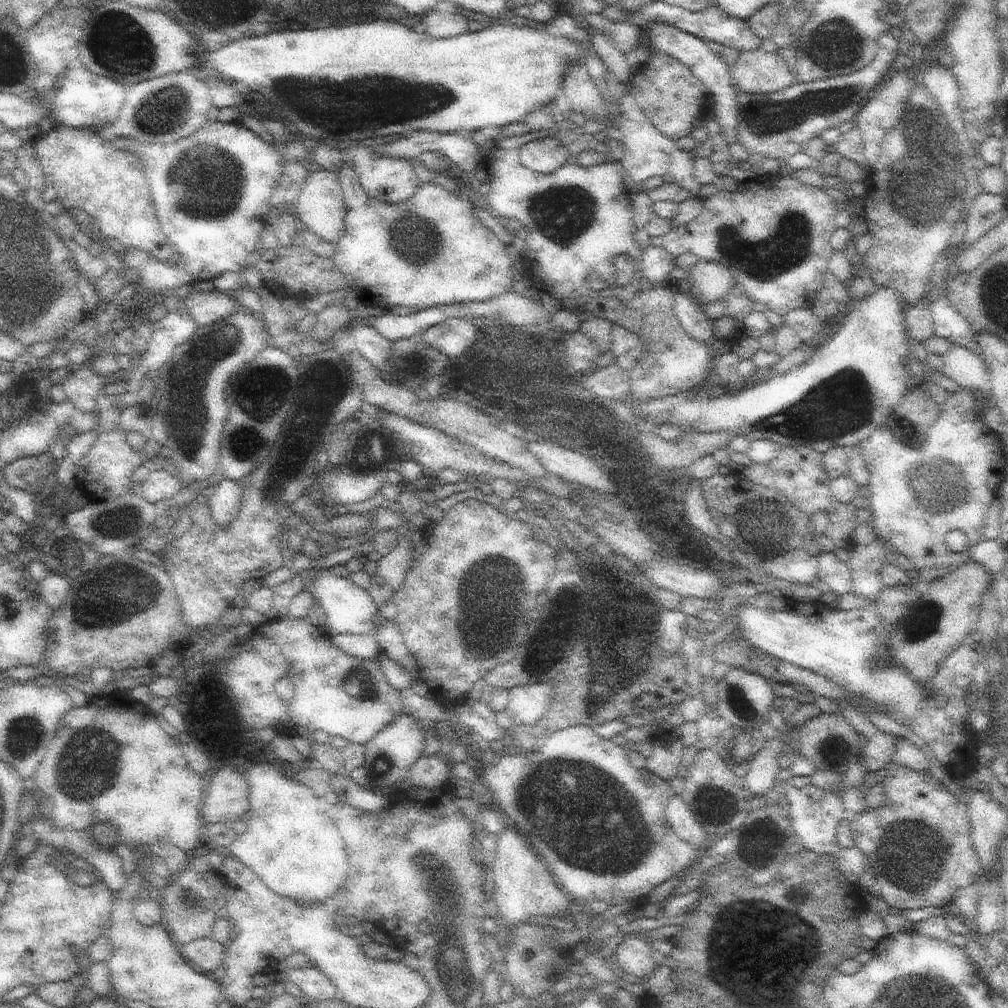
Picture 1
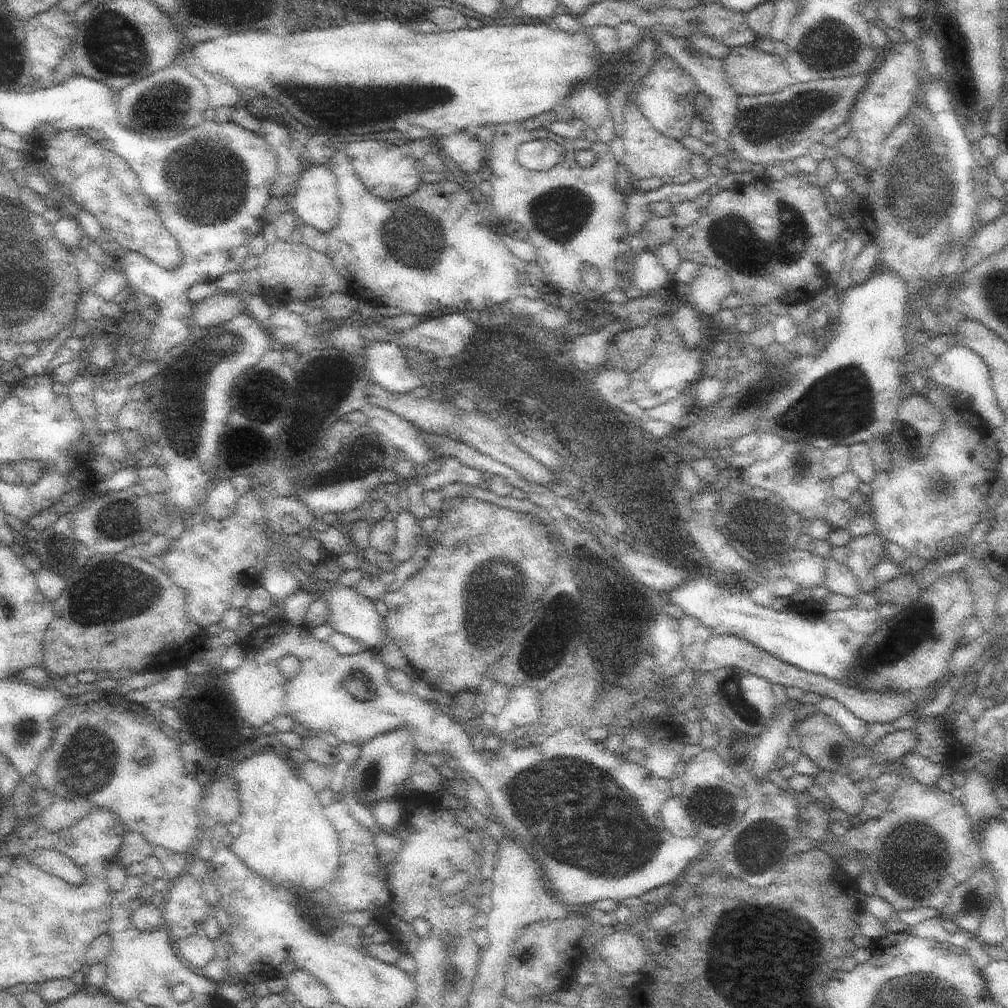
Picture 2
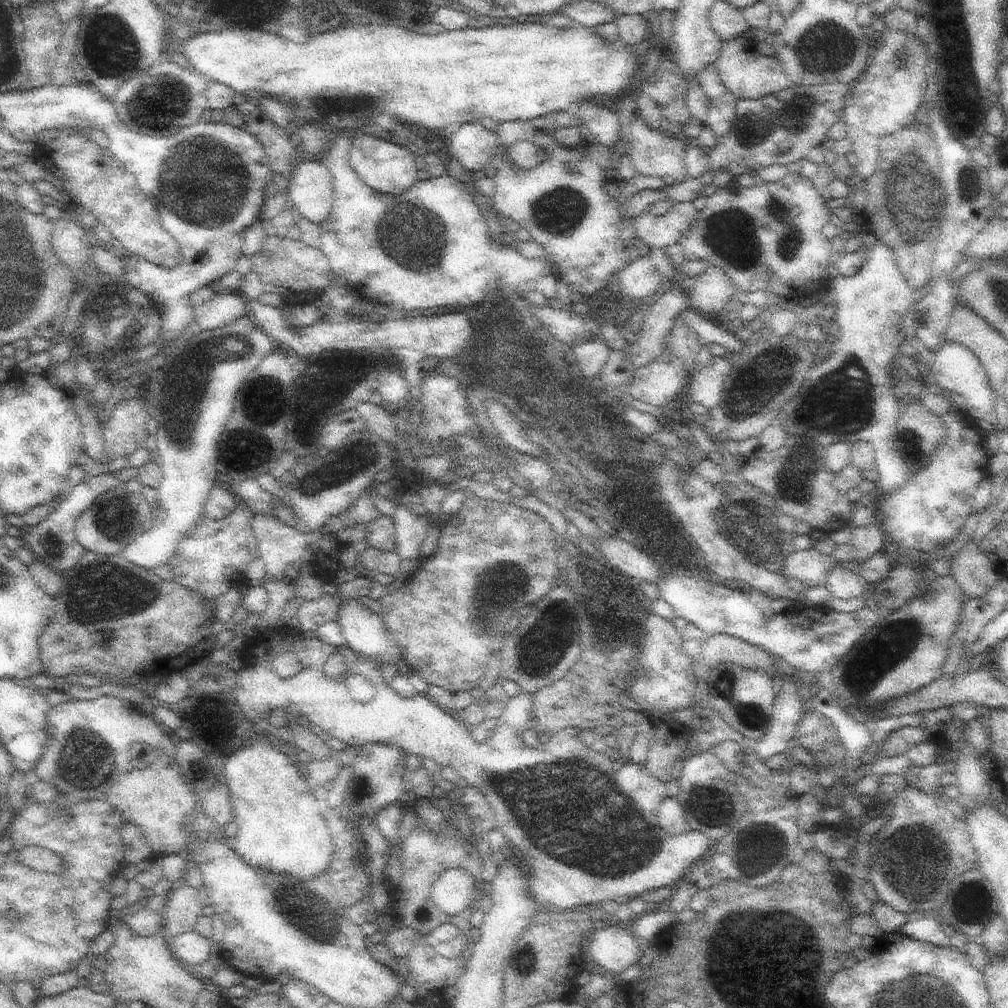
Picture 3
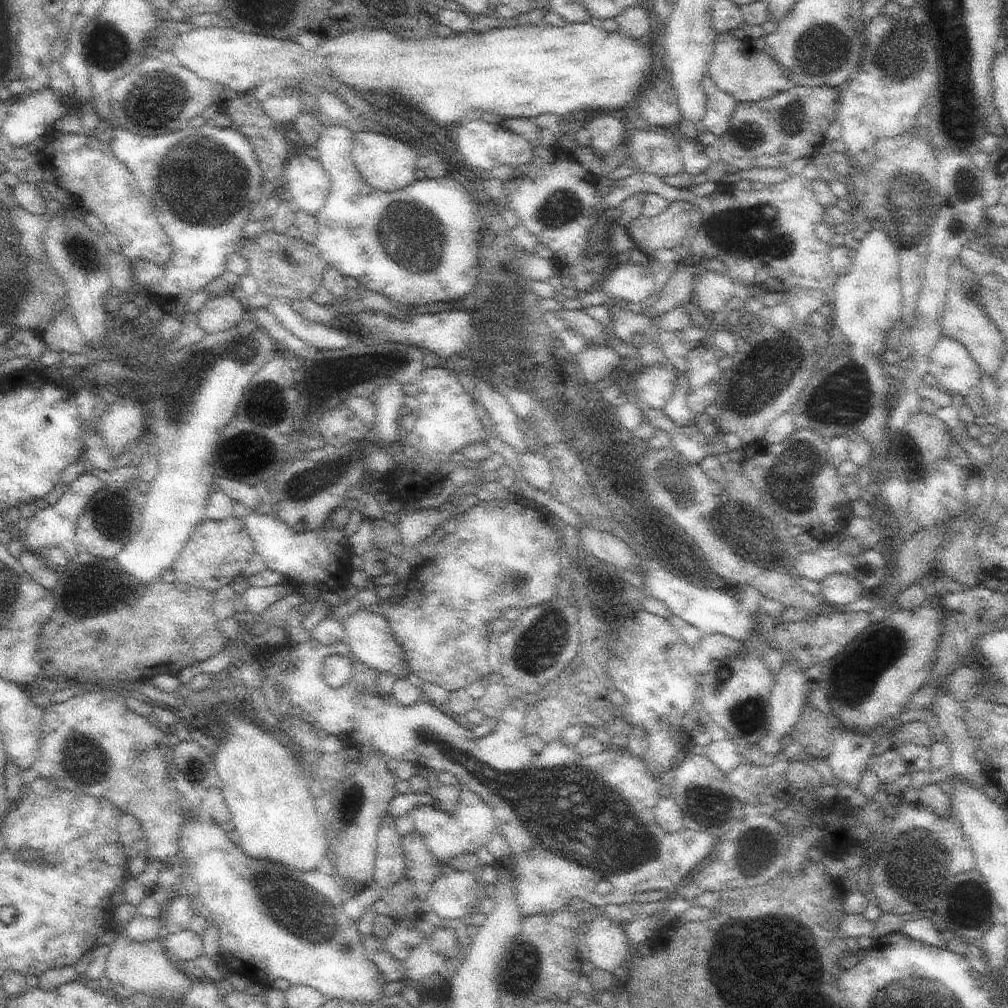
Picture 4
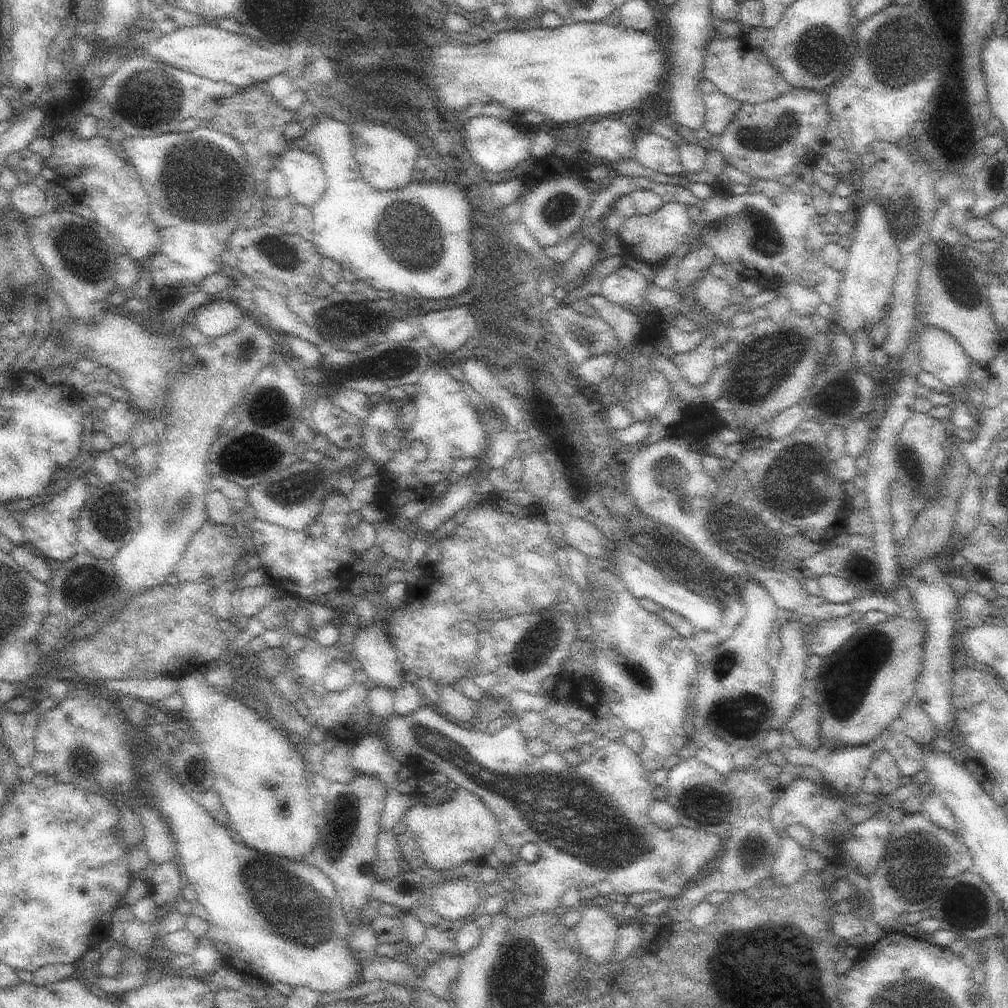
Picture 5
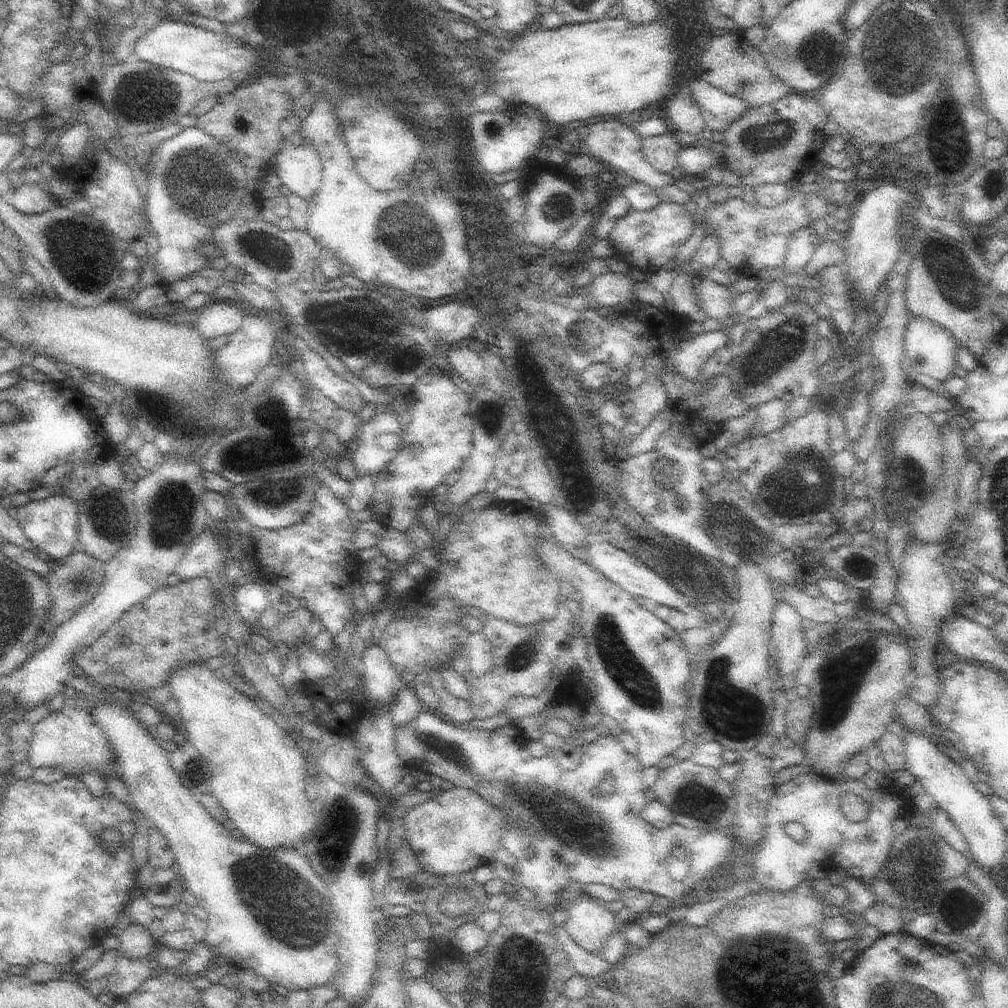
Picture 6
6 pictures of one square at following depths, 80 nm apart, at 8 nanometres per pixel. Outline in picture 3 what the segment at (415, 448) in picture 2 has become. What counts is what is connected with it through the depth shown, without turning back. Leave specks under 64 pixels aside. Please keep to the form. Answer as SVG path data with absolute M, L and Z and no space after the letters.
M369 400L355 406L354 409L362 415L368 429L381 436L390 445L394 444L394 440L396 440L395 411L372 404Z

